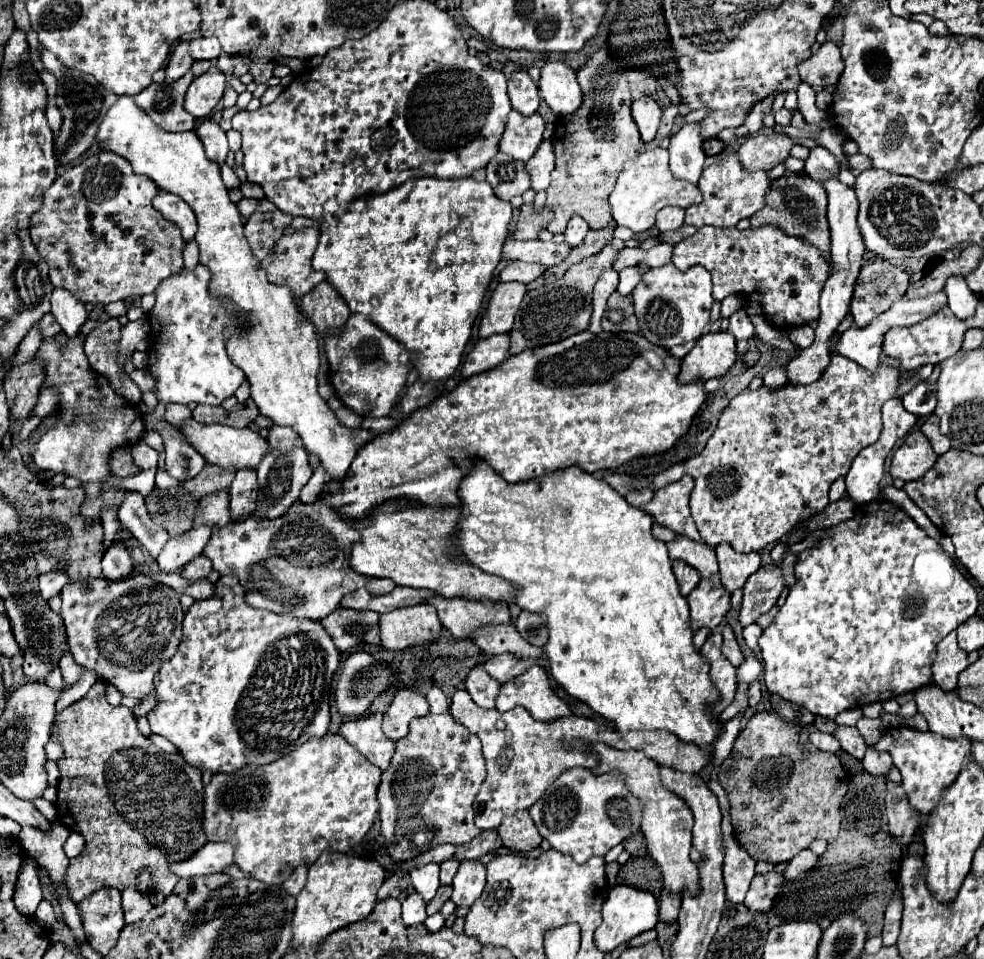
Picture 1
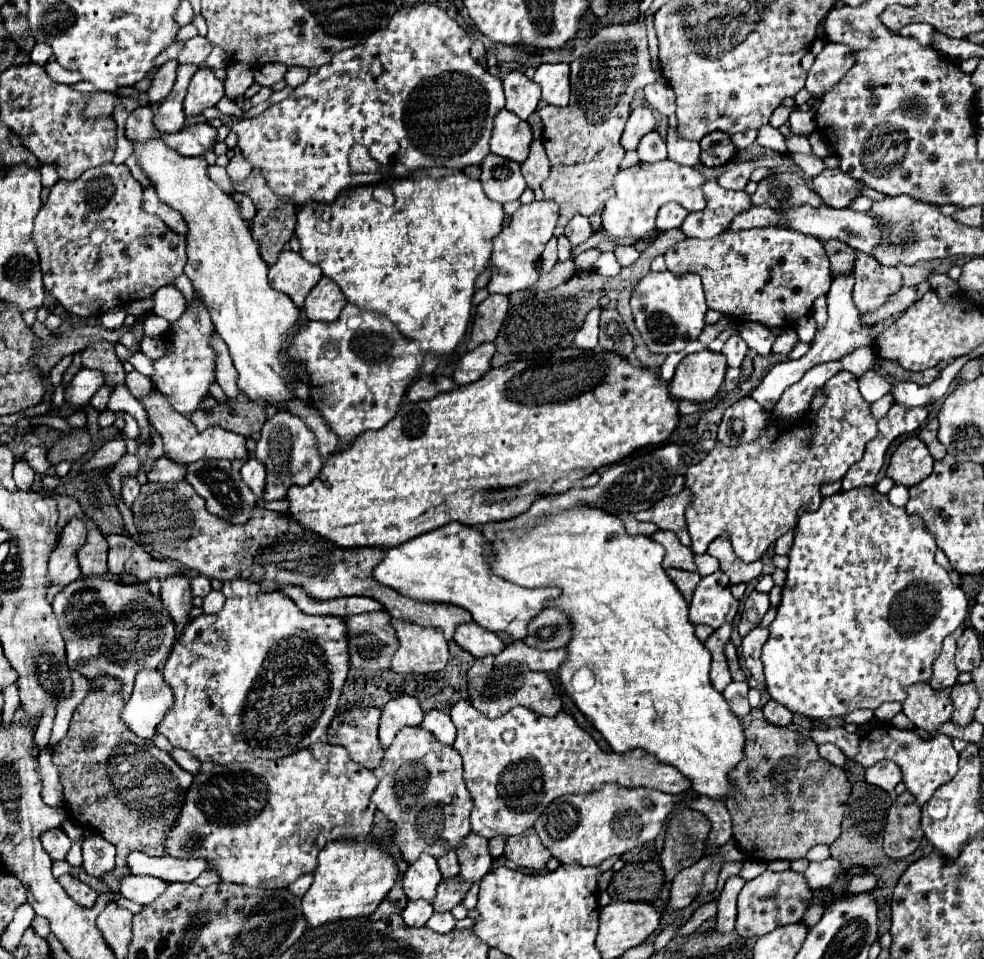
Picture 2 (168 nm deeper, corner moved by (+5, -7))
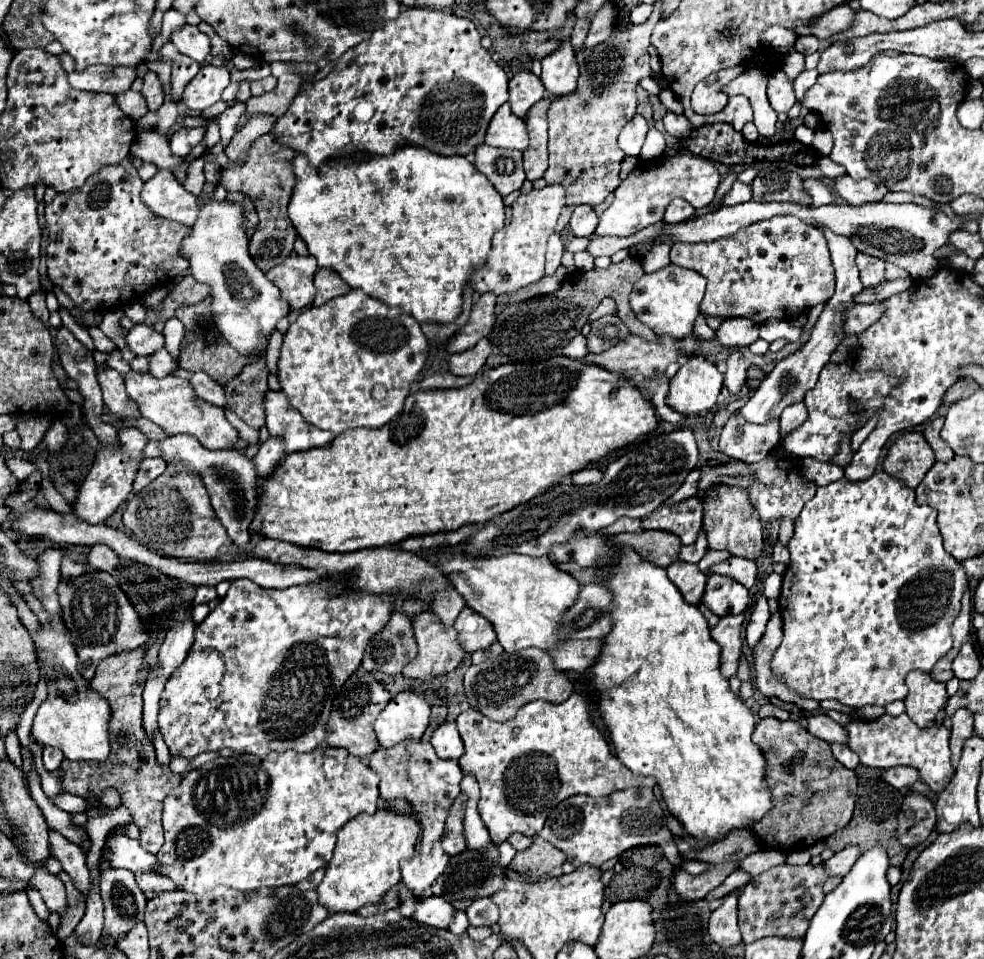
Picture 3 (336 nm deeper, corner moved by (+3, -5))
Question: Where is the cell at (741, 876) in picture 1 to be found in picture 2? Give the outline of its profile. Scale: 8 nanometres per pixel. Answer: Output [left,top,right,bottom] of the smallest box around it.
[716,876,744,932]

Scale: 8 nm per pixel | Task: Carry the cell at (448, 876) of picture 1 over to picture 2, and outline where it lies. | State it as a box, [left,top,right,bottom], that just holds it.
[438,850,460,878]

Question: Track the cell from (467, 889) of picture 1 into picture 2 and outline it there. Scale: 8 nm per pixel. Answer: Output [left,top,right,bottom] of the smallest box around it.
[456,832,492,884]

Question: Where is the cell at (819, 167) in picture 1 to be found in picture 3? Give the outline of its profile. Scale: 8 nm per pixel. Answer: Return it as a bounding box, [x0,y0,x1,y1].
[830,176,888,206]

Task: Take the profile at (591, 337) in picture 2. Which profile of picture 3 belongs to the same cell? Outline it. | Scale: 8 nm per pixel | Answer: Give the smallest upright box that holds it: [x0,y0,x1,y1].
[562,334,588,358]

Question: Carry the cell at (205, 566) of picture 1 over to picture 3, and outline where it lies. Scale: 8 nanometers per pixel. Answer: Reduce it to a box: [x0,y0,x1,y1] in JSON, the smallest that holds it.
[194,586,218,604]

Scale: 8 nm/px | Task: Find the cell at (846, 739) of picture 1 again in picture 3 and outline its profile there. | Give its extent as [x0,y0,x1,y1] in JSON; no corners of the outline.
[808,714,848,744]

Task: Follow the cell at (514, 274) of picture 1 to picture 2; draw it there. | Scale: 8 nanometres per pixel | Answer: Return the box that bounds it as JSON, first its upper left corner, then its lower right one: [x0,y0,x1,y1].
[488,200,558,294]

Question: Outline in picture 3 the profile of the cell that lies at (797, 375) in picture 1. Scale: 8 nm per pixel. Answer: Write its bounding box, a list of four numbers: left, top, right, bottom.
[780,402,808,436]

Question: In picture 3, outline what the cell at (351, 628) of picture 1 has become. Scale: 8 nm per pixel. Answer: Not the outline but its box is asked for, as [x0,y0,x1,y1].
[362,610,416,674]

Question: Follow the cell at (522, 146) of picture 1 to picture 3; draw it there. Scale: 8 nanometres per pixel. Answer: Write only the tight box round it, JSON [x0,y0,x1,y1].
[486,102,528,152]

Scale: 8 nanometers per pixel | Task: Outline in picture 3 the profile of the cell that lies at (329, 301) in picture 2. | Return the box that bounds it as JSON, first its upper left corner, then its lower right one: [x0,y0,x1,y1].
[312,268,352,306]

